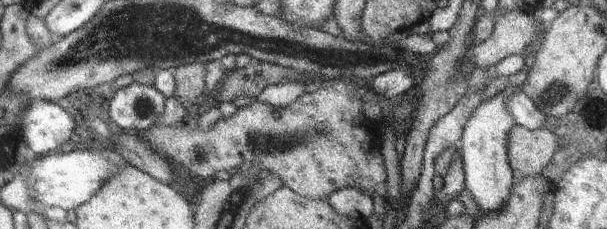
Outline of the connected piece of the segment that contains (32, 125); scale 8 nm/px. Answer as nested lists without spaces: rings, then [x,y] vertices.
[[[30,100],[18,119],[20,135],[35,156],[56,152],[72,137],[72,112],[65,111],[57,102]]]

